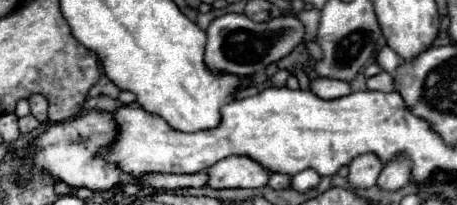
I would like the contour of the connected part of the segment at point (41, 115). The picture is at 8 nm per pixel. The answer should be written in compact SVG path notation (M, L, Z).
M33 94L29 98L29 104L31 104L31 114L41 120L41 122L47 122L47 100L41 96L41 94Z

